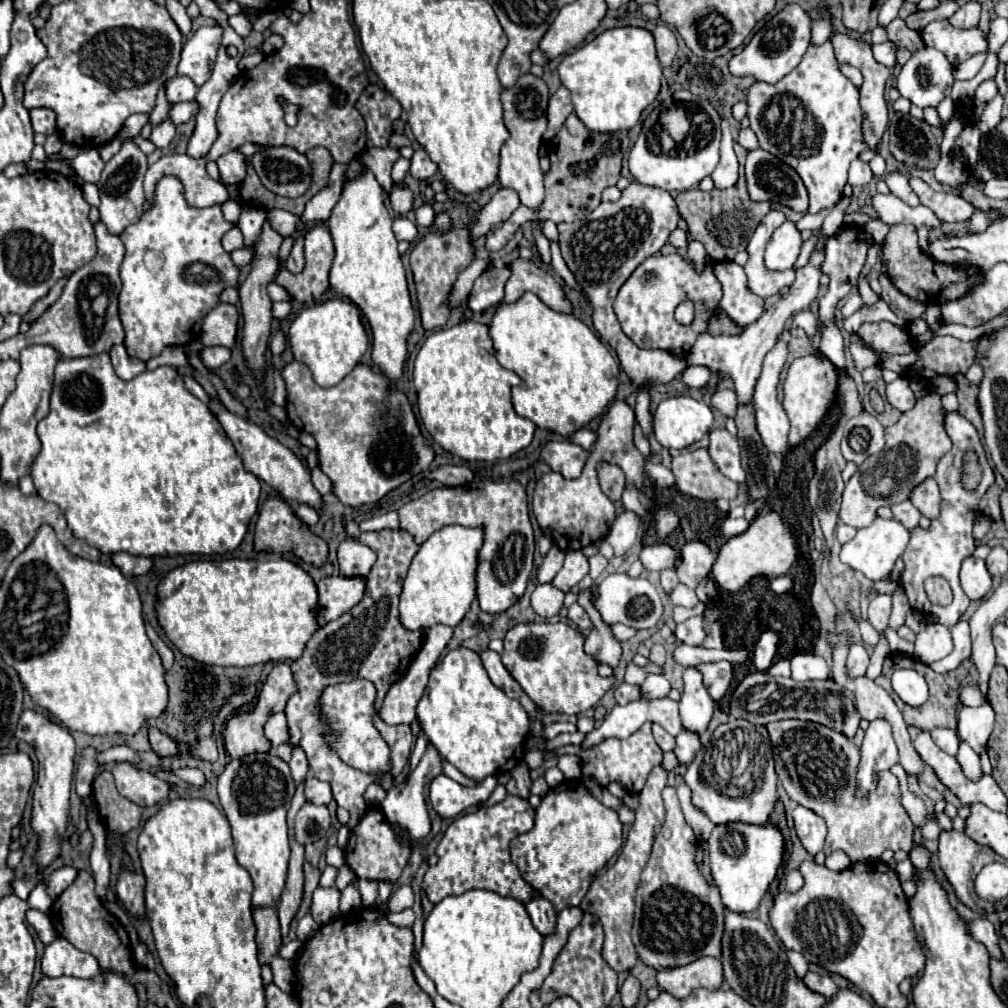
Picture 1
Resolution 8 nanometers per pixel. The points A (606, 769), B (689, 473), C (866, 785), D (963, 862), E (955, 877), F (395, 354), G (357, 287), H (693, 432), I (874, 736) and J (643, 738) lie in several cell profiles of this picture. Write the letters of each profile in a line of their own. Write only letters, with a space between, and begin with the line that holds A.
A J
B
C I
D E
F G
H

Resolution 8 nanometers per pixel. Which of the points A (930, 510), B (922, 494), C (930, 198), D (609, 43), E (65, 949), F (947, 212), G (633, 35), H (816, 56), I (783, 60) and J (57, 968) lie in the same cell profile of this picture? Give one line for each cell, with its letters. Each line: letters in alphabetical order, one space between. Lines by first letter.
A B
C F
D G
E J
H
I

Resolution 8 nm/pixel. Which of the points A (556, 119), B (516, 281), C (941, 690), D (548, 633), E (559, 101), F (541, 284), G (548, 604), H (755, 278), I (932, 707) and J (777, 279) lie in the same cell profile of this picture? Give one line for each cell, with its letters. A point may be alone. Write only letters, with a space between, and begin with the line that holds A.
A E
B F
C I
D
G
H J

